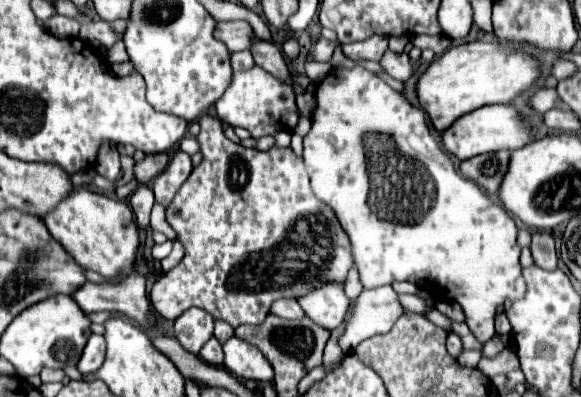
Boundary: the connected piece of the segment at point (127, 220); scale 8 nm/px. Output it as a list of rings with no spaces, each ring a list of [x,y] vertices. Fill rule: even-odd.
[[[73,188],[55,210],[43,216],[43,222],[51,236],[59,240],[67,252],[73,252],[83,268],[95,270],[105,278],[127,272],[139,248],[139,228],[129,204],[107,194],[91,192],[89,188]]]

